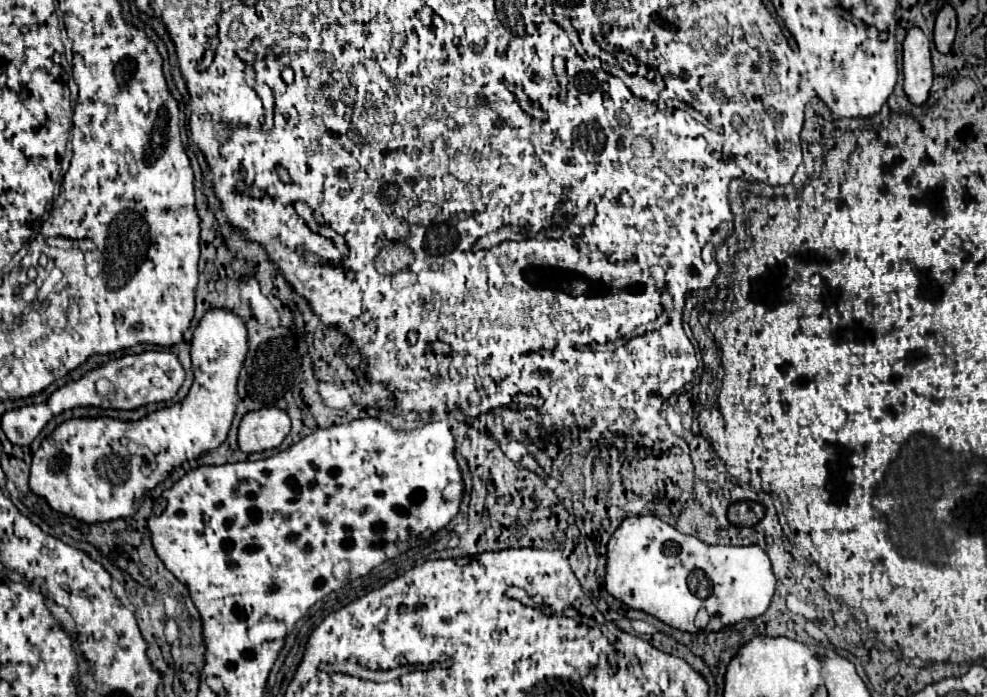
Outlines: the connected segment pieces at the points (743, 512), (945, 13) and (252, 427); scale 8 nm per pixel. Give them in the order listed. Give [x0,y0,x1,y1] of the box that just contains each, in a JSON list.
[[727,500,765,526],[935,4,957,54],[239,408,291,452]]

